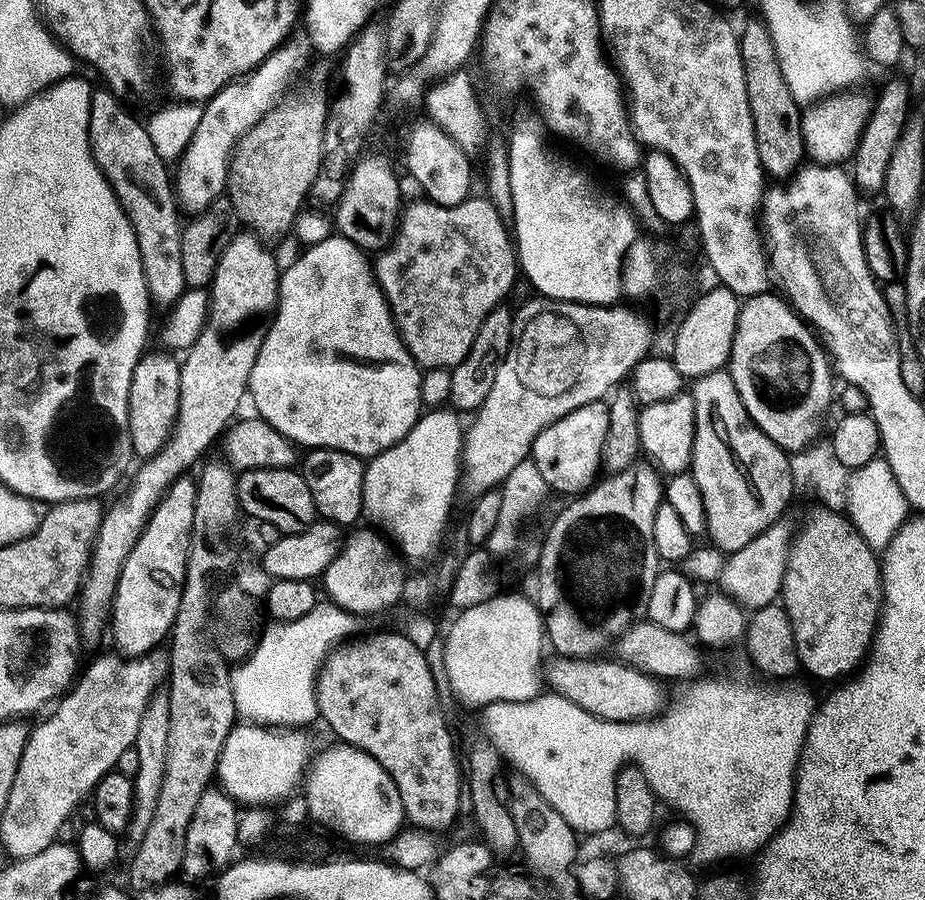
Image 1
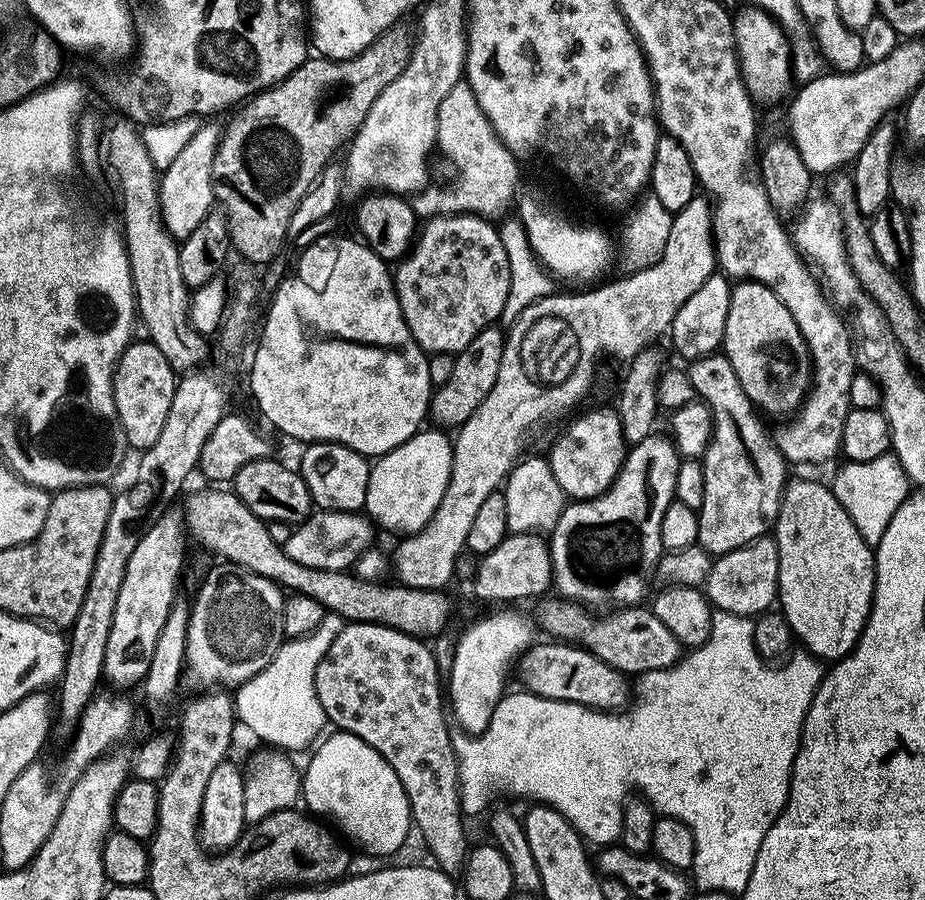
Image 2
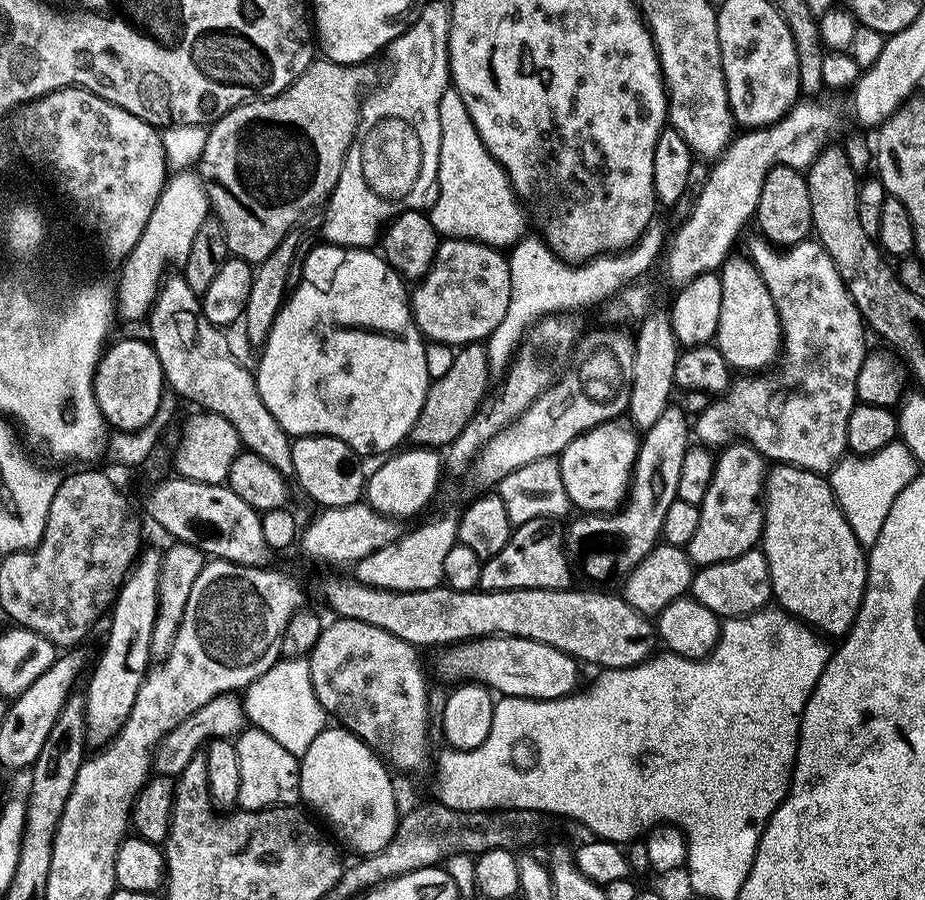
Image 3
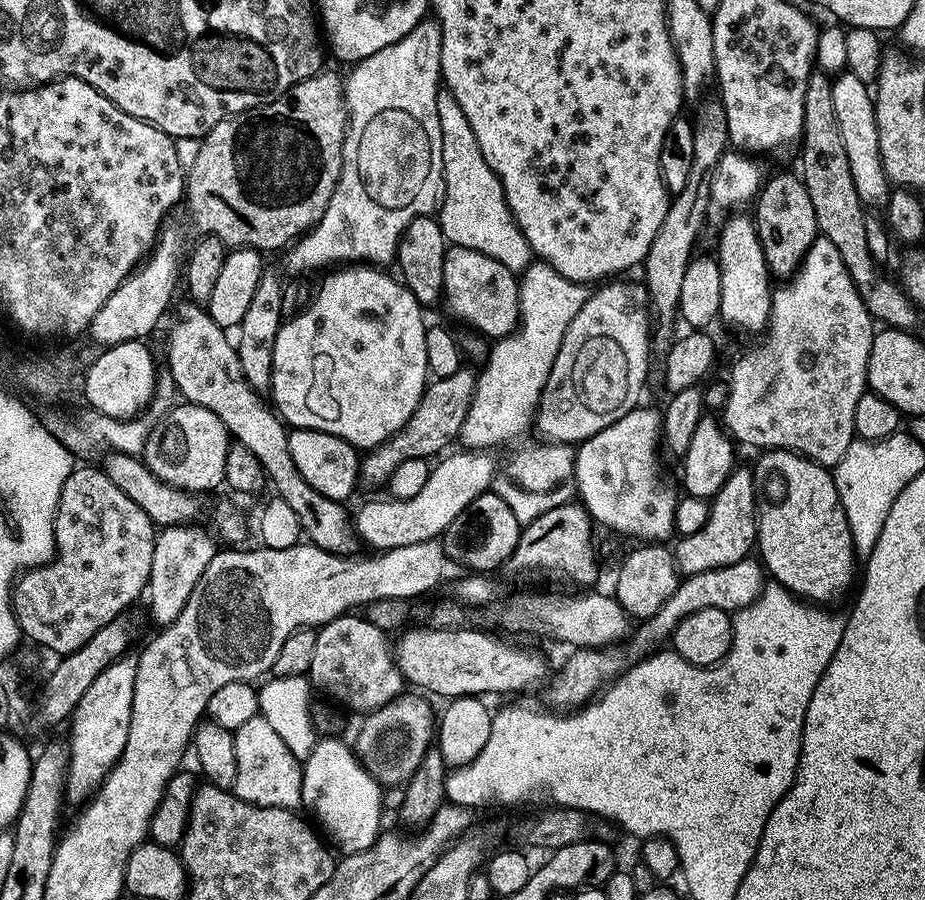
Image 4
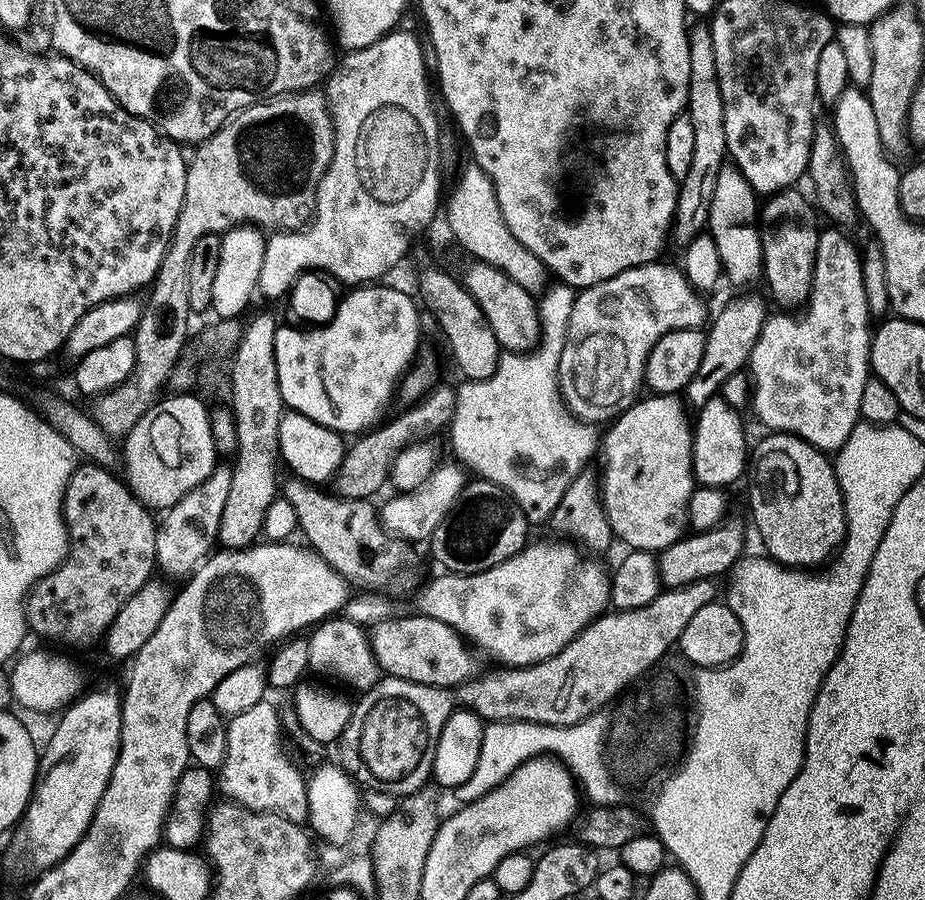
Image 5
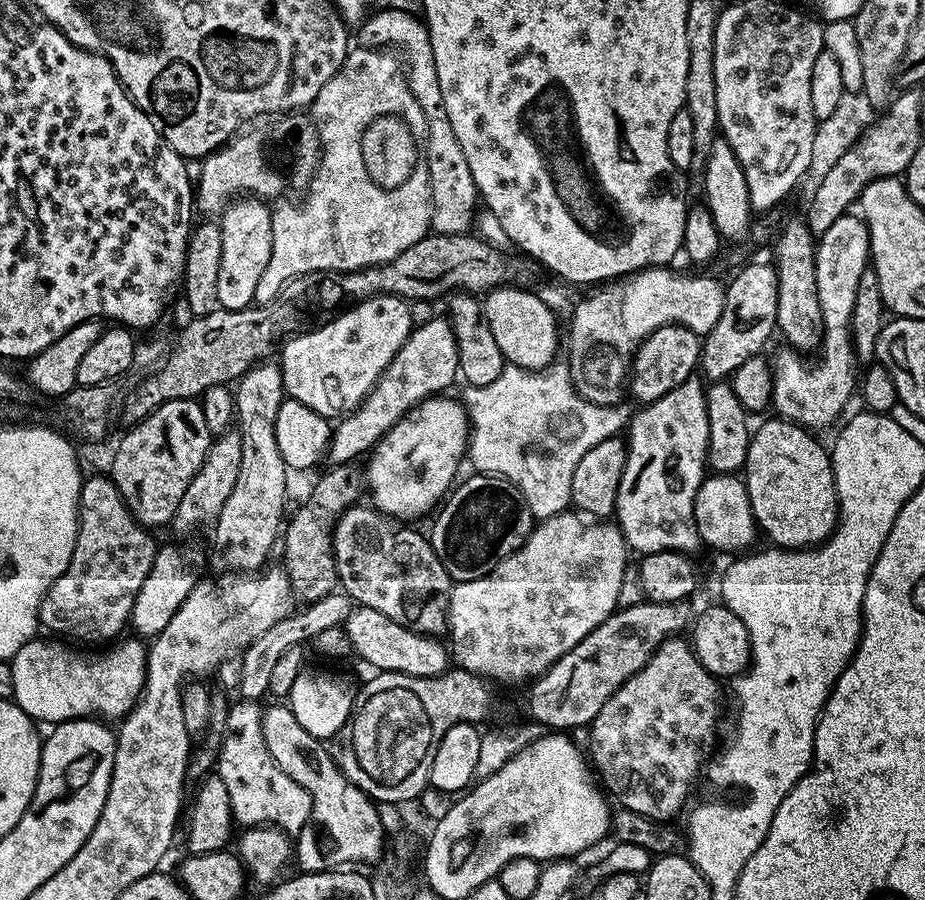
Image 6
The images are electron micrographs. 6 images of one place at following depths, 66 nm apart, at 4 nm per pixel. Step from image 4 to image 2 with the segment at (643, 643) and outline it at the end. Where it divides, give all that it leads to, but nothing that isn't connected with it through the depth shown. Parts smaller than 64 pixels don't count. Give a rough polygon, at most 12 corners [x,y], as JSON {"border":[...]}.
{"border":[[765,534],[715,557],[713,609],[756,618],[777,603],[778,550]]}

